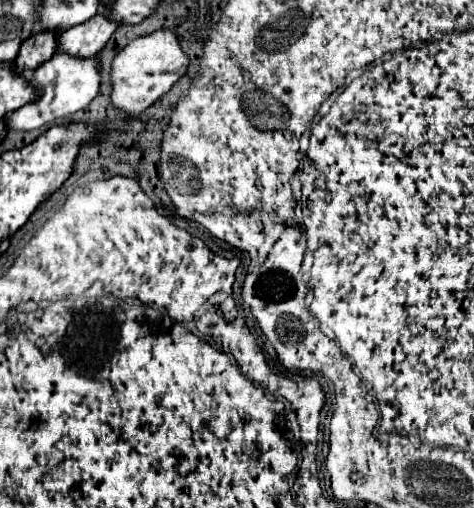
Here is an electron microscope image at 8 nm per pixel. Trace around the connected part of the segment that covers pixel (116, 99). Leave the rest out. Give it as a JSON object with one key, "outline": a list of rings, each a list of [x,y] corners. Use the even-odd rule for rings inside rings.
{"outline":[[[159,29],[145,37],[133,39],[113,59],[113,71],[111,71],[113,107],[127,113],[145,111],[187,73],[187,67],[189,67],[189,55],[181,49],[179,37],[173,29]]]}

